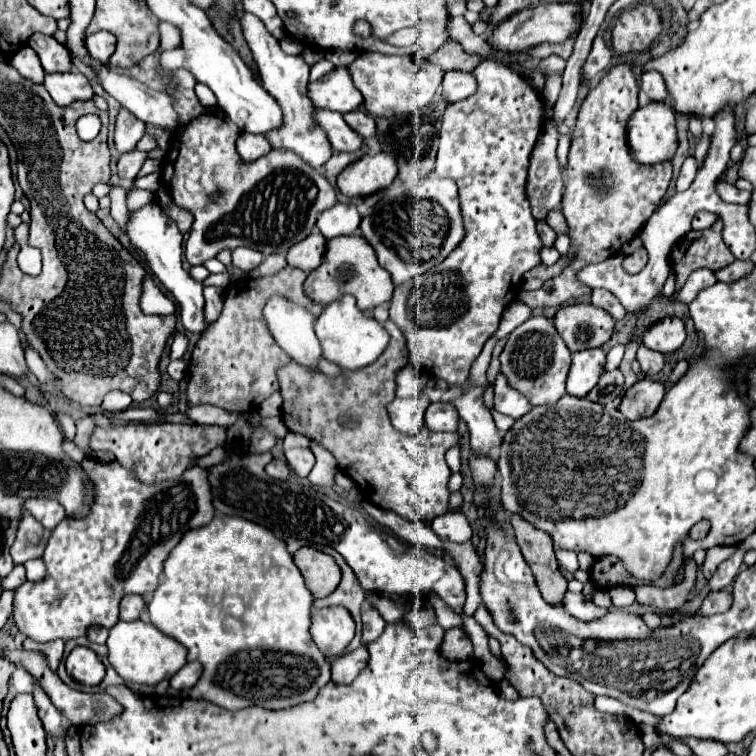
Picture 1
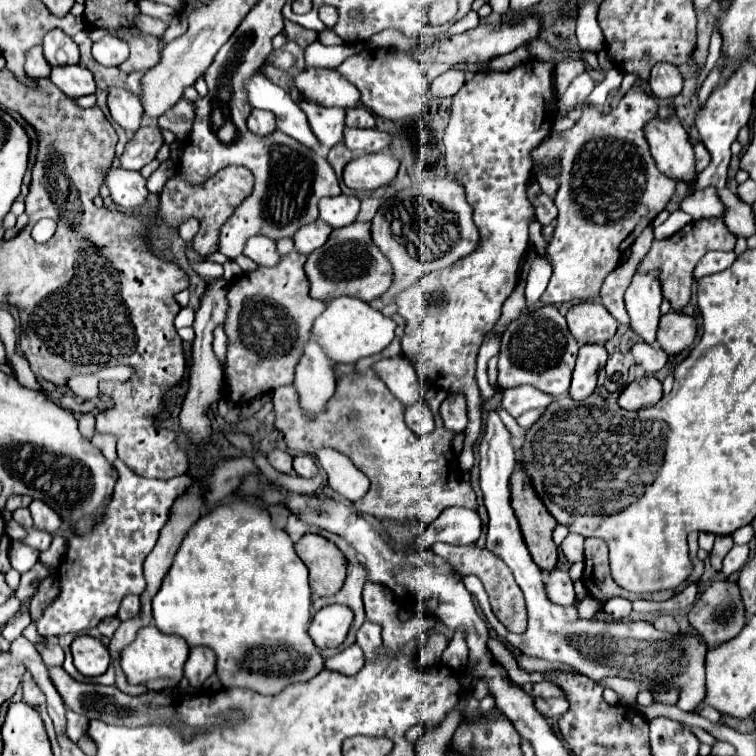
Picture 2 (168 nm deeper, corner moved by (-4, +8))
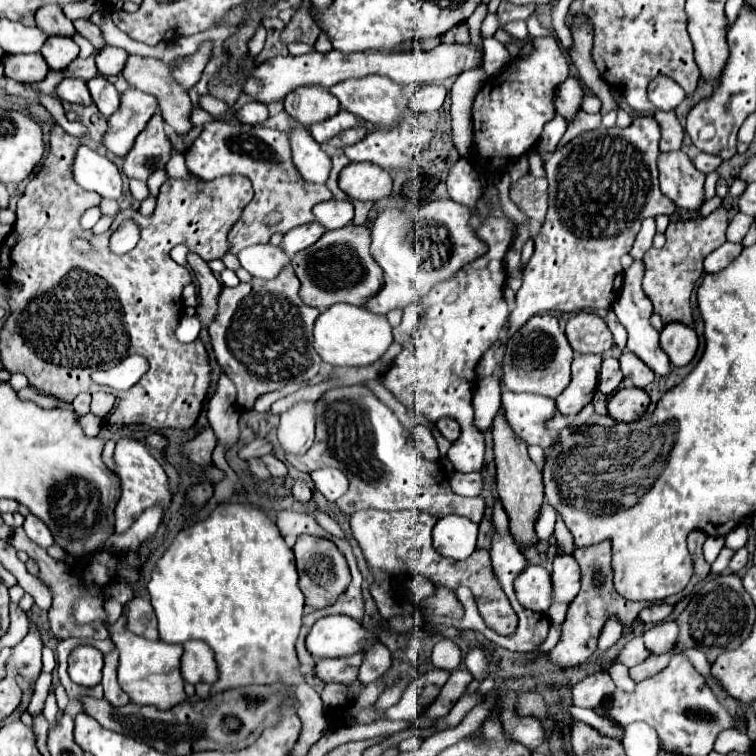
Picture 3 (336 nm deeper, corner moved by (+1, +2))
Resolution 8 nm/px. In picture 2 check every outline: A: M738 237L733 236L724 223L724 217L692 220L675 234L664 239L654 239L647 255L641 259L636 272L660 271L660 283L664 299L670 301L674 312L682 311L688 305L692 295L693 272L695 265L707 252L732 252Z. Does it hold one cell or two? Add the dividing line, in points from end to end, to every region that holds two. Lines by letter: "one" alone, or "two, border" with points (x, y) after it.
A: one

